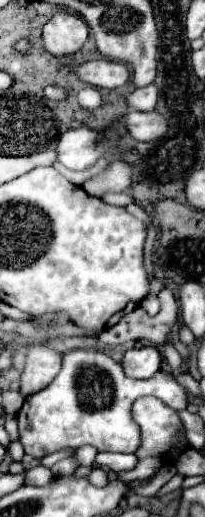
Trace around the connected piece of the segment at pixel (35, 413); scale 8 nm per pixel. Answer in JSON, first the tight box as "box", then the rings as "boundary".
{"box":[16,352,188,458],"boundary":[[[66,352],[62,358],[62,370],[52,380],[52,384],[24,400],[24,406],[16,416],[20,442],[26,454],[34,458],[44,458],[52,452],[64,448],[80,448],[86,444],[98,450],[132,454],[140,446],[140,430],[130,416],[132,402],[138,396],[160,398],[174,410],[184,410],[188,406],[188,392],[170,372],[160,370],[148,380],[132,380],[124,374],[122,366],[104,352]]]}

